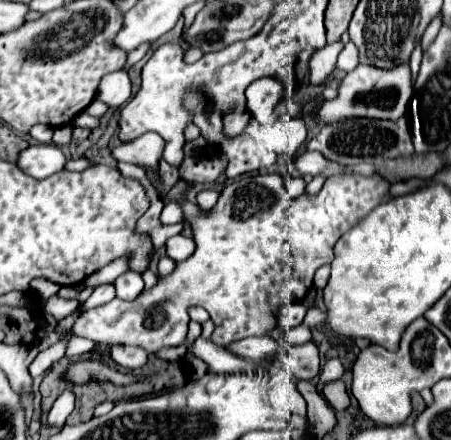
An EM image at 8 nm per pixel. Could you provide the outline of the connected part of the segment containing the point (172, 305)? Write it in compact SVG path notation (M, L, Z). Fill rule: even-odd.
M281 173L241 177L225 185L219 201L209 211L183 201L183 213L191 225L193 239L197 243L195 253L189 259L179 261L171 275L159 277L159 283L153 289L145 289L135 301L123 301L115 297L105 305L84 312L73 325L71 337L85 337L97 343L141 345L149 353L157 353L163 347L185 343L189 321L187 309L193 305L201 305L209 311L215 323L213 341L223 347L251 335L267 335L269 331L273 331L277 327L279 309L291 301L303 301L303 297L309 293L309 287L313 285L315 271L321 265L329 265L333 261L335 241L357 221L361 221L371 209L391 199L391 181L381 177L343 173L337 177L329 177L317 195L303 193L297 199L291 199L287 195L283 183L285 181Z

